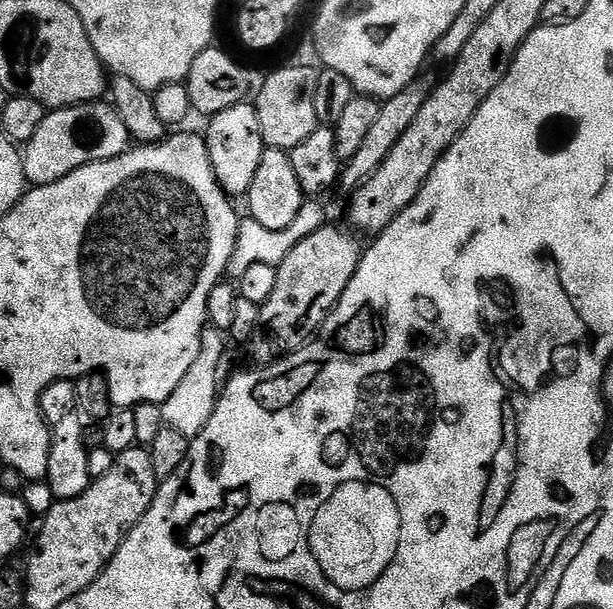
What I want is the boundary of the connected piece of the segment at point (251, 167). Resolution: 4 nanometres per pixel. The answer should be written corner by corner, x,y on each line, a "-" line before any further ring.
245,100
234,104
234,108
226,108
226,112
211,115
207,122
206,141
214,176
229,198
243,199
250,192
250,184
254,184
258,164
262,164
262,156
266,149
256,107
251,101

